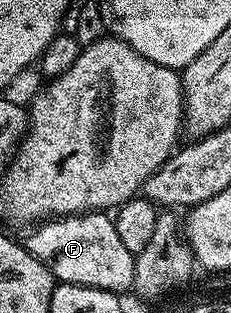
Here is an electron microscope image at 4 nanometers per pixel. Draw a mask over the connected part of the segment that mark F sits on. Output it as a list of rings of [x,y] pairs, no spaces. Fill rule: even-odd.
[[[92,211],[90,213],[72,213],[70,217],[57,217],[49,221],[36,224],[35,229],[25,238],[27,250],[37,259],[49,267],[49,271],[55,276],[56,282],[65,285],[84,285],[94,289],[104,289],[112,295],[123,295],[133,286],[133,267],[135,266],[135,254],[130,253],[117,235],[117,227],[114,220],[106,212]]]

